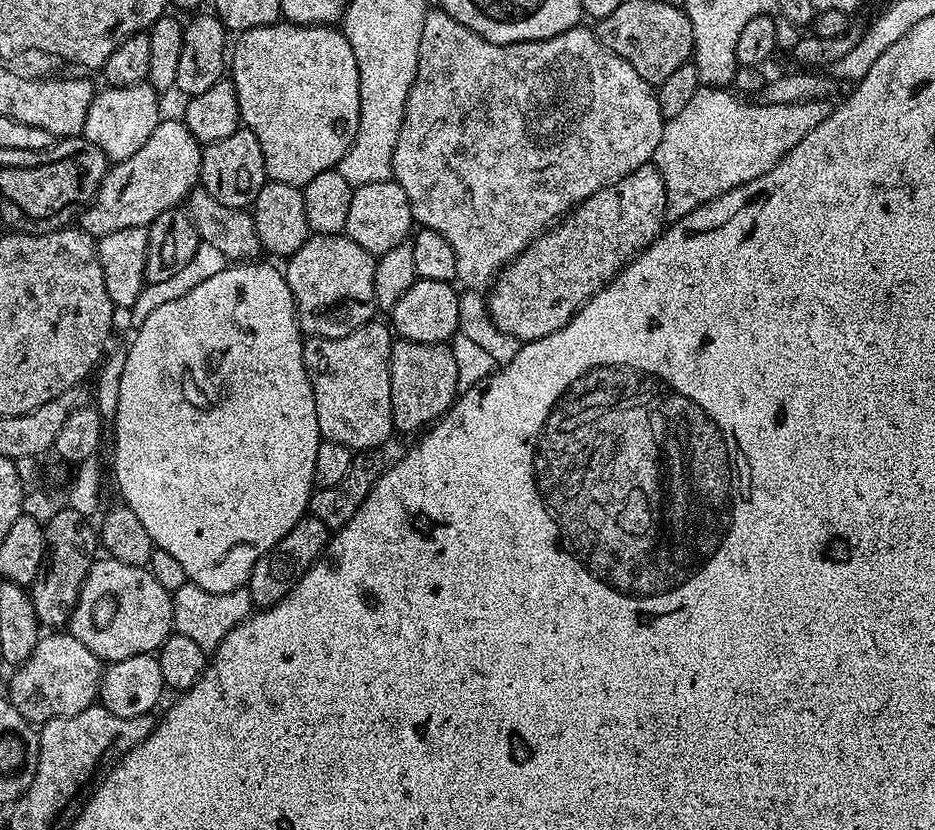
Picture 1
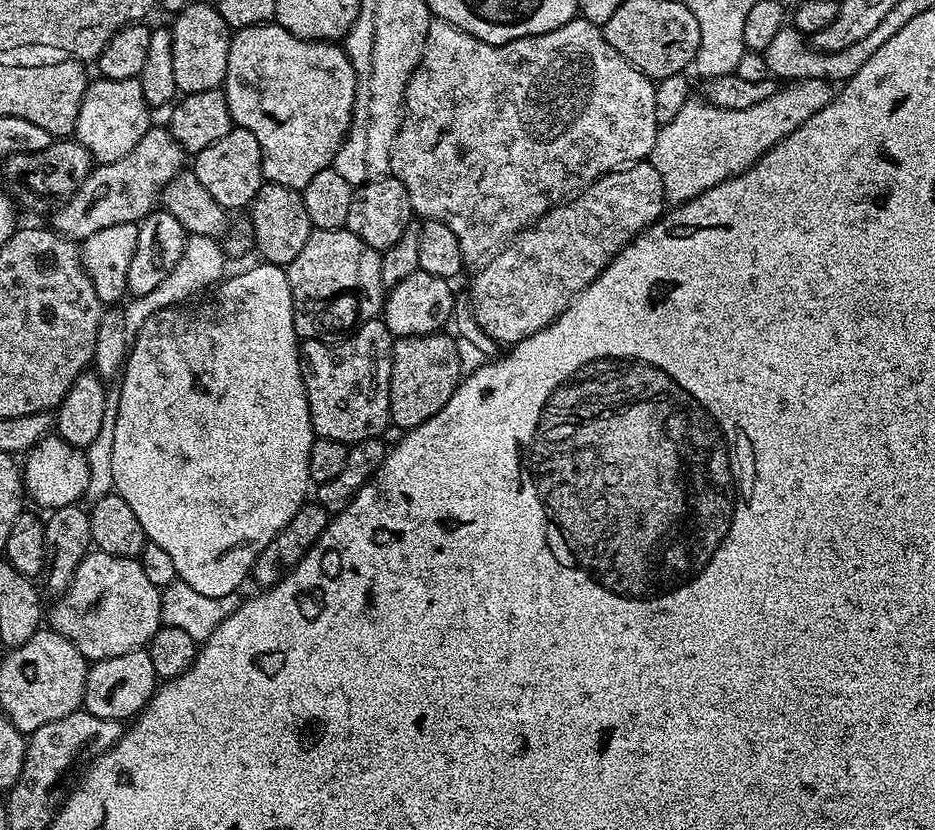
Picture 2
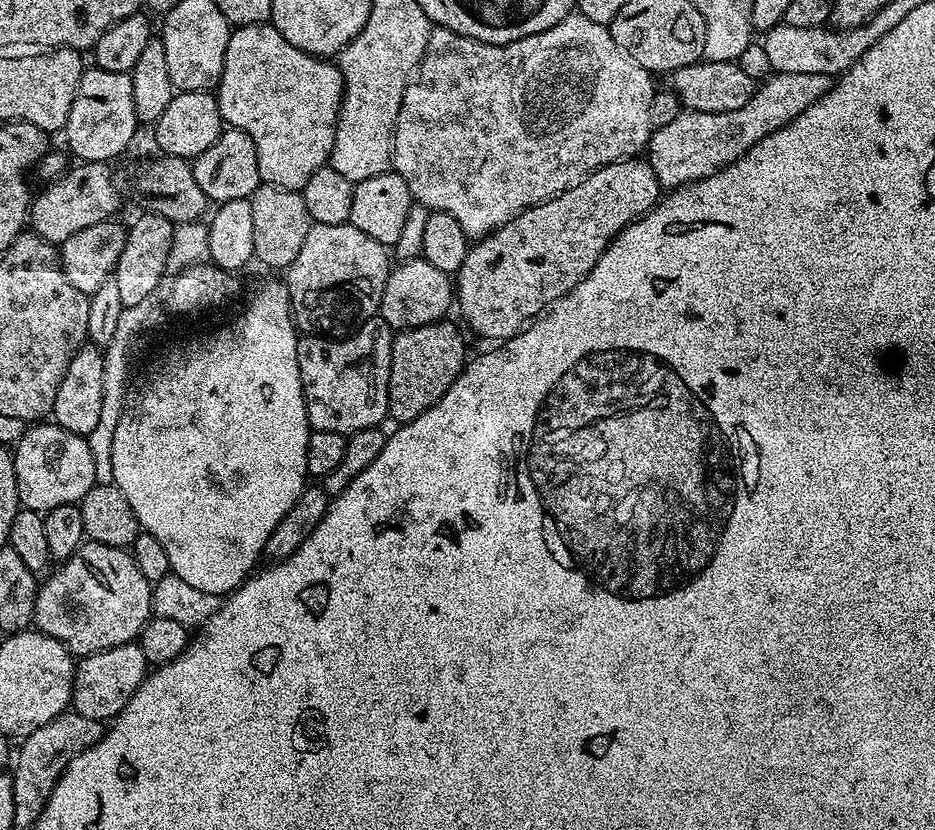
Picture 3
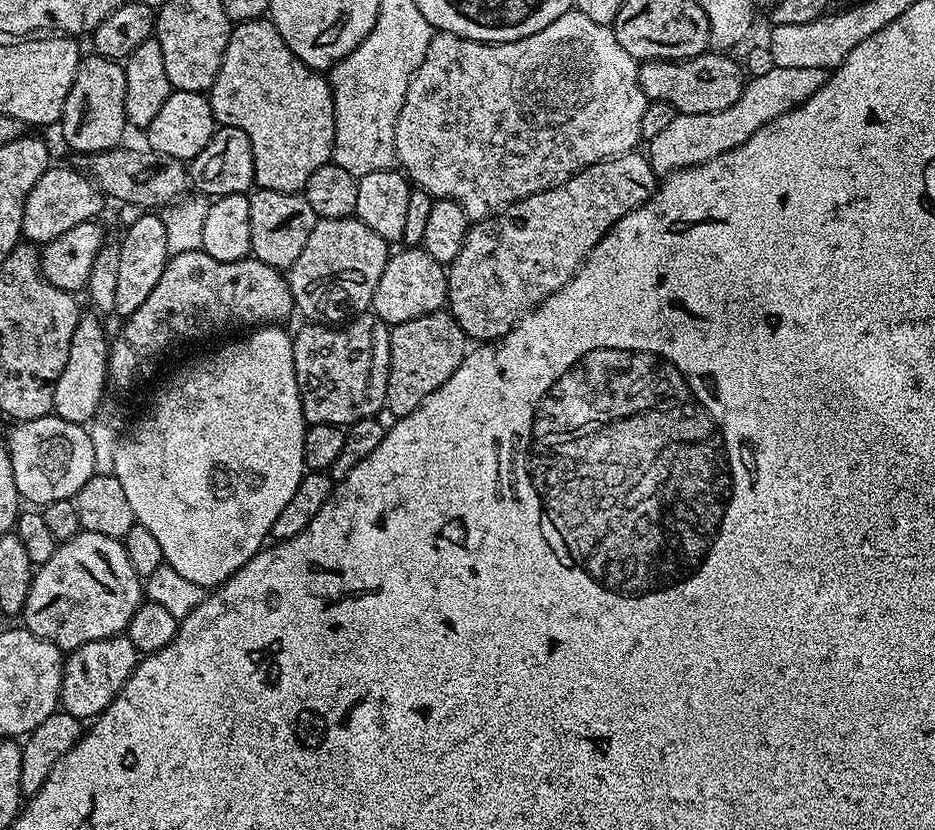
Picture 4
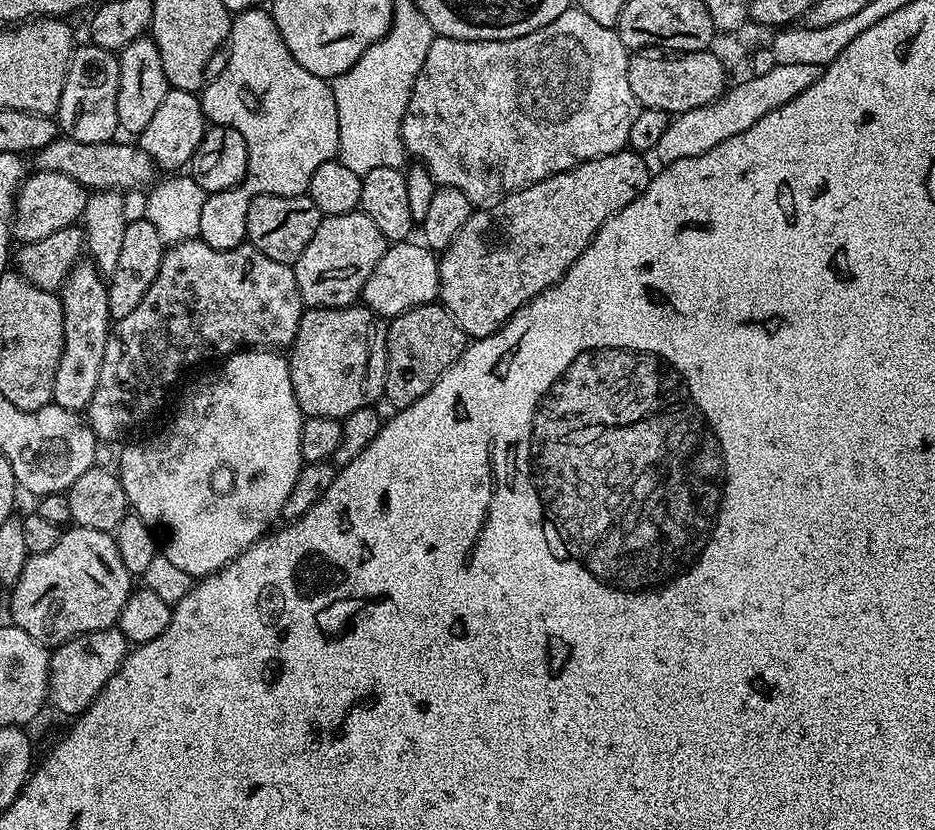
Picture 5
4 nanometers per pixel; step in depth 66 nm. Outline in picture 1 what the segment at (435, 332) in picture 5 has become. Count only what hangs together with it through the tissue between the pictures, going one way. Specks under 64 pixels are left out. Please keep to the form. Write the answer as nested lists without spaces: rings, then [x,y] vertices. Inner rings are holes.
[[[393,339],[390,350],[390,406],[392,426],[397,433],[419,433],[435,424],[452,407],[461,387],[460,364],[448,347],[447,343]]]

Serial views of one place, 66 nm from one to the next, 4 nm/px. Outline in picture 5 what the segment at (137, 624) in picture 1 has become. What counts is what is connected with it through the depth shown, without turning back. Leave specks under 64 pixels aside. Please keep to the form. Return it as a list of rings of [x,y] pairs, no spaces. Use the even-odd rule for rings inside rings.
[[[69,527],[61,531],[58,542],[54,542],[54,550],[46,550],[46,554],[31,554],[22,570],[22,578],[10,589],[12,596],[8,600],[8,612],[11,623],[26,630],[30,638],[49,649],[65,644],[87,632],[97,632],[103,628],[111,628],[122,614],[122,606],[126,606],[126,598],[134,590],[134,577],[126,570],[122,557],[118,555],[118,546],[113,533],[89,528]]]

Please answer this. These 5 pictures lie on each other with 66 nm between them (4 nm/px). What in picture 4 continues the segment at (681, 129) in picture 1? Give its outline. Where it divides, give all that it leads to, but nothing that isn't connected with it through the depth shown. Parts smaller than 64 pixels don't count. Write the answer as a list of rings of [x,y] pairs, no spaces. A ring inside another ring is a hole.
[[[775,68],[765,76],[751,77],[744,85],[744,92],[726,110],[718,110],[710,114],[677,114],[674,122],[660,131],[653,140],[647,141],[646,155],[652,168],[658,174],[675,172],[678,168],[689,168],[695,164],[704,164],[710,158],[718,158],[718,154],[726,154],[734,150],[750,134],[754,134],[766,122],[794,110],[802,102],[806,102],[828,80],[827,68],[811,68],[807,70],[790,70]]]

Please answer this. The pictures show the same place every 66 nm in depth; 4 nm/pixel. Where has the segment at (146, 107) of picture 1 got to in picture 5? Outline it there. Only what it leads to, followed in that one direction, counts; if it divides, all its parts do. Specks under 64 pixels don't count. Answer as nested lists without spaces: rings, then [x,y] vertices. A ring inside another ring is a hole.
[[[84,42],[72,52],[72,61],[66,74],[66,86],[62,90],[60,105],[54,116],[58,128],[67,139],[74,142],[109,142],[118,132],[118,78],[120,77],[120,57],[102,46]]]

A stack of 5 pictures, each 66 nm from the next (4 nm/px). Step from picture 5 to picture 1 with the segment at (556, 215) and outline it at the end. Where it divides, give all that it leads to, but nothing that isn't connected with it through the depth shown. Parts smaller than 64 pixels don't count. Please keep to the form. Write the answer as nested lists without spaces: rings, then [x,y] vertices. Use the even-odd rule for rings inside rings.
[[[651,163],[644,164],[638,170],[634,170],[633,173],[626,174],[626,176],[616,184],[608,185],[602,190],[590,194],[590,198],[586,198],[582,203],[576,205],[569,215],[563,217],[559,222],[541,232],[540,235],[537,236],[536,239],[531,240],[531,242],[529,242],[505,268],[500,269],[500,275],[492,281],[486,292],[489,316],[493,320],[495,326],[521,342],[546,338],[546,334],[554,334],[554,330],[562,330],[562,326],[566,326],[566,322],[570,322],[570,318],[573,314],[575,314],[591,296],[596,292],[599,292],[604,285],[611,282],[611,280],[613,280],[613,278],[615,278],[616,275],[634,259],[637,252],[641,252],[643,248],[647,248],[649,244],[654,243],[657,236],[659,236],[666,227],[665,210],[666,186],[662,182],[658,170]]]

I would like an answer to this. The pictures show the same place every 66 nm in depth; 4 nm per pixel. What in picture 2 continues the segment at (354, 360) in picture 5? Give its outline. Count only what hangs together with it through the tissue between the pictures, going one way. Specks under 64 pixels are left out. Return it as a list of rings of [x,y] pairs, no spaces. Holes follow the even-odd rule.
[[[377,318],[361,324],[355,332],[345,335],[343,338],[337,339],[335,342],[328,340],[304,340],[299,345],[300,349],[300,373],[304,375],[304,389],[308,395],[308,409],[310,410],[310,418],[312,419],[312,430],[316,436],[322,438],[334,438],[338,442],[346,445],[353,445],[359,440],[366,438],[383,437],[386,426],[390,423],[388,418],[388,403],[390,402],[390,374],[392,373],[392,345],[394,337],[392,331],[384,325],[383,319]]]

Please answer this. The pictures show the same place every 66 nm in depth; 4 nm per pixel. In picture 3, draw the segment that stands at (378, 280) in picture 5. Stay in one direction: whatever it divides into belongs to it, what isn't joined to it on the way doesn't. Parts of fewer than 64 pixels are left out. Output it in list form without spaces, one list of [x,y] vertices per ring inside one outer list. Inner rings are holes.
[[[417,258],[397,263],[389,271],[378,316],[394,330],[417,328],[445,319],[449,315],[448,307],[453,307],[453,304],[454,284],[449,273],[438,270],[438,266],[430,266],[430,262],[423,258]]]

